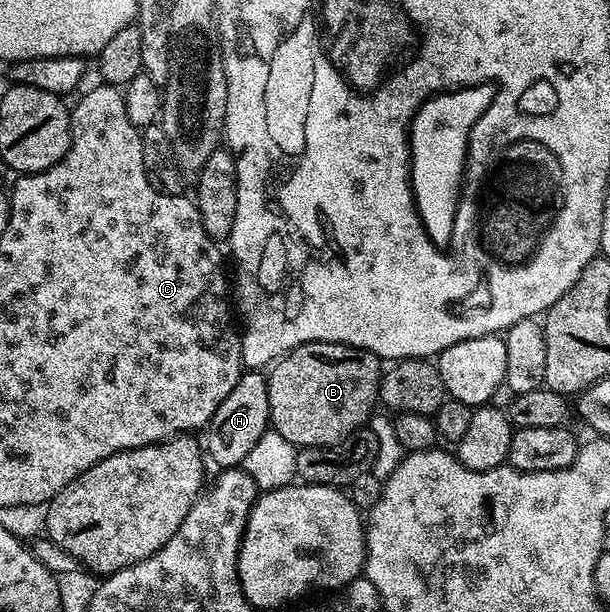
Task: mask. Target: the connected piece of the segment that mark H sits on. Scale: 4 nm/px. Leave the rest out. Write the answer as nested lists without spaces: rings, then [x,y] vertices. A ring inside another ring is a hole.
[[[257,370],[244,371],[243,375],[238,378],[237,384],[233,386],[233,390],[218,406],[217,412],[214,413],[206,427],[205,452],[208,459],[210,461],[212,459],[217,464],[216,467],[220,469],[234,469],[242,465],[245,456],[268,430],[269,425],[266,375]]]

